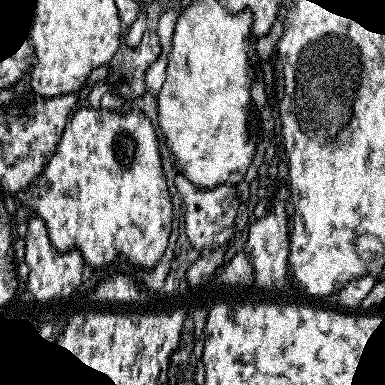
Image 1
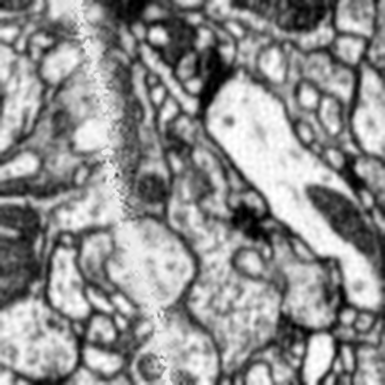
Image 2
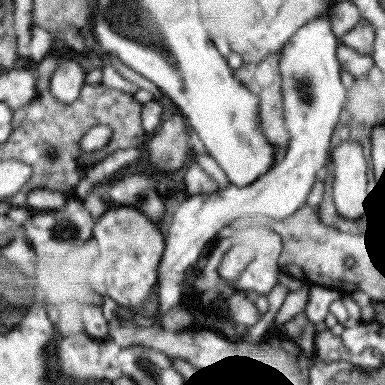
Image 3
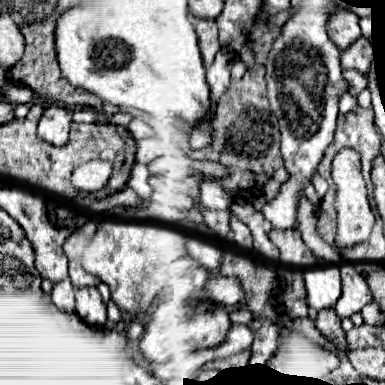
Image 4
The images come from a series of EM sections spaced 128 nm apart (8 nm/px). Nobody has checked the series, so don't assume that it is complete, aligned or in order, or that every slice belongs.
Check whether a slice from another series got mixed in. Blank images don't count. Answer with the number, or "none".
1

